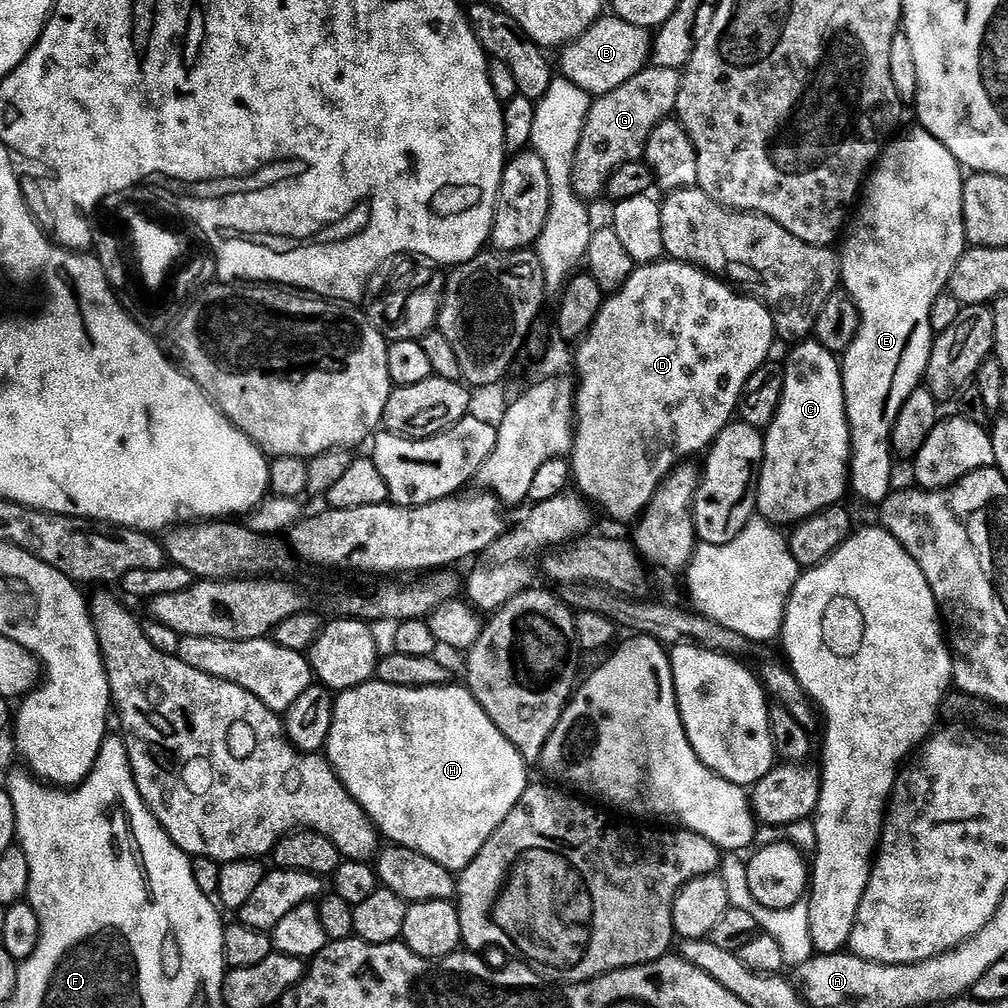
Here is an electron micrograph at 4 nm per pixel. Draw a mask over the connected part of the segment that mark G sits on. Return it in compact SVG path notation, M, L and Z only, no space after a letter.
M649 66L630 78L630 82L618 86L618 90L593 99L572 170L572 186L581 200L593 202L603 197L612 172L641 159L652 131L675 113L680 77L675 68Z

